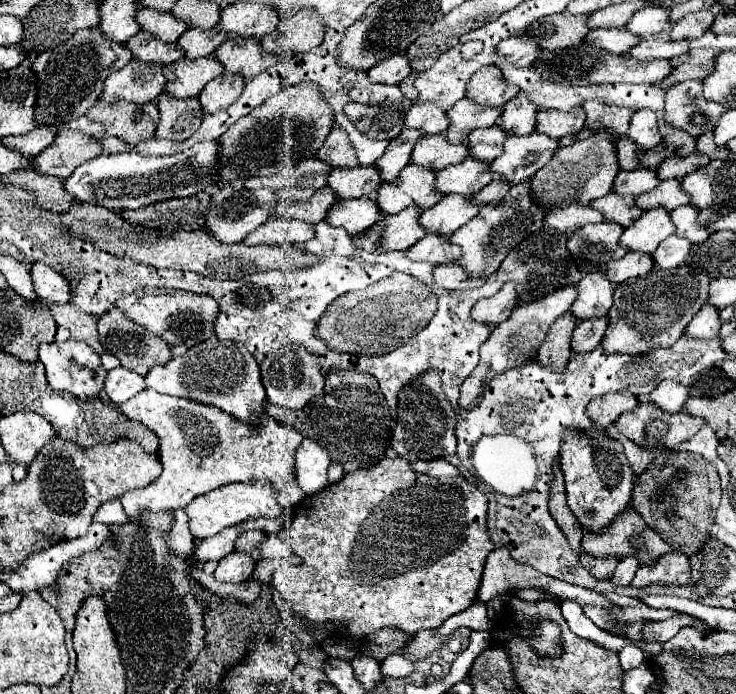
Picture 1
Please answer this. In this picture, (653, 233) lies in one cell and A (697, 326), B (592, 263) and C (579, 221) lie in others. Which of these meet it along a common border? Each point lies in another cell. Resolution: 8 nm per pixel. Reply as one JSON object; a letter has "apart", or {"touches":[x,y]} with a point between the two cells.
{"A":"apart","B":{"touches":[618,242]},"C":"apart"}

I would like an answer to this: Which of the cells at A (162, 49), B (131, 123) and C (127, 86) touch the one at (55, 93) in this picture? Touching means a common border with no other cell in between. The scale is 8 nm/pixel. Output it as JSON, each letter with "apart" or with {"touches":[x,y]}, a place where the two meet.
{"A":{"touches":[129,50]},"B":{"touches":[90,108]},"C":{"touches":[108,76]}}

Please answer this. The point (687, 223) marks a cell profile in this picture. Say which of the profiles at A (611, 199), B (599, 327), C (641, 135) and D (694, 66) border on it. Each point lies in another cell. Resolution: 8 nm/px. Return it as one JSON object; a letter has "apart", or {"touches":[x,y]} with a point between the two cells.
{"A":"apart","B":"apart","C":"apart","D":"apart"}

